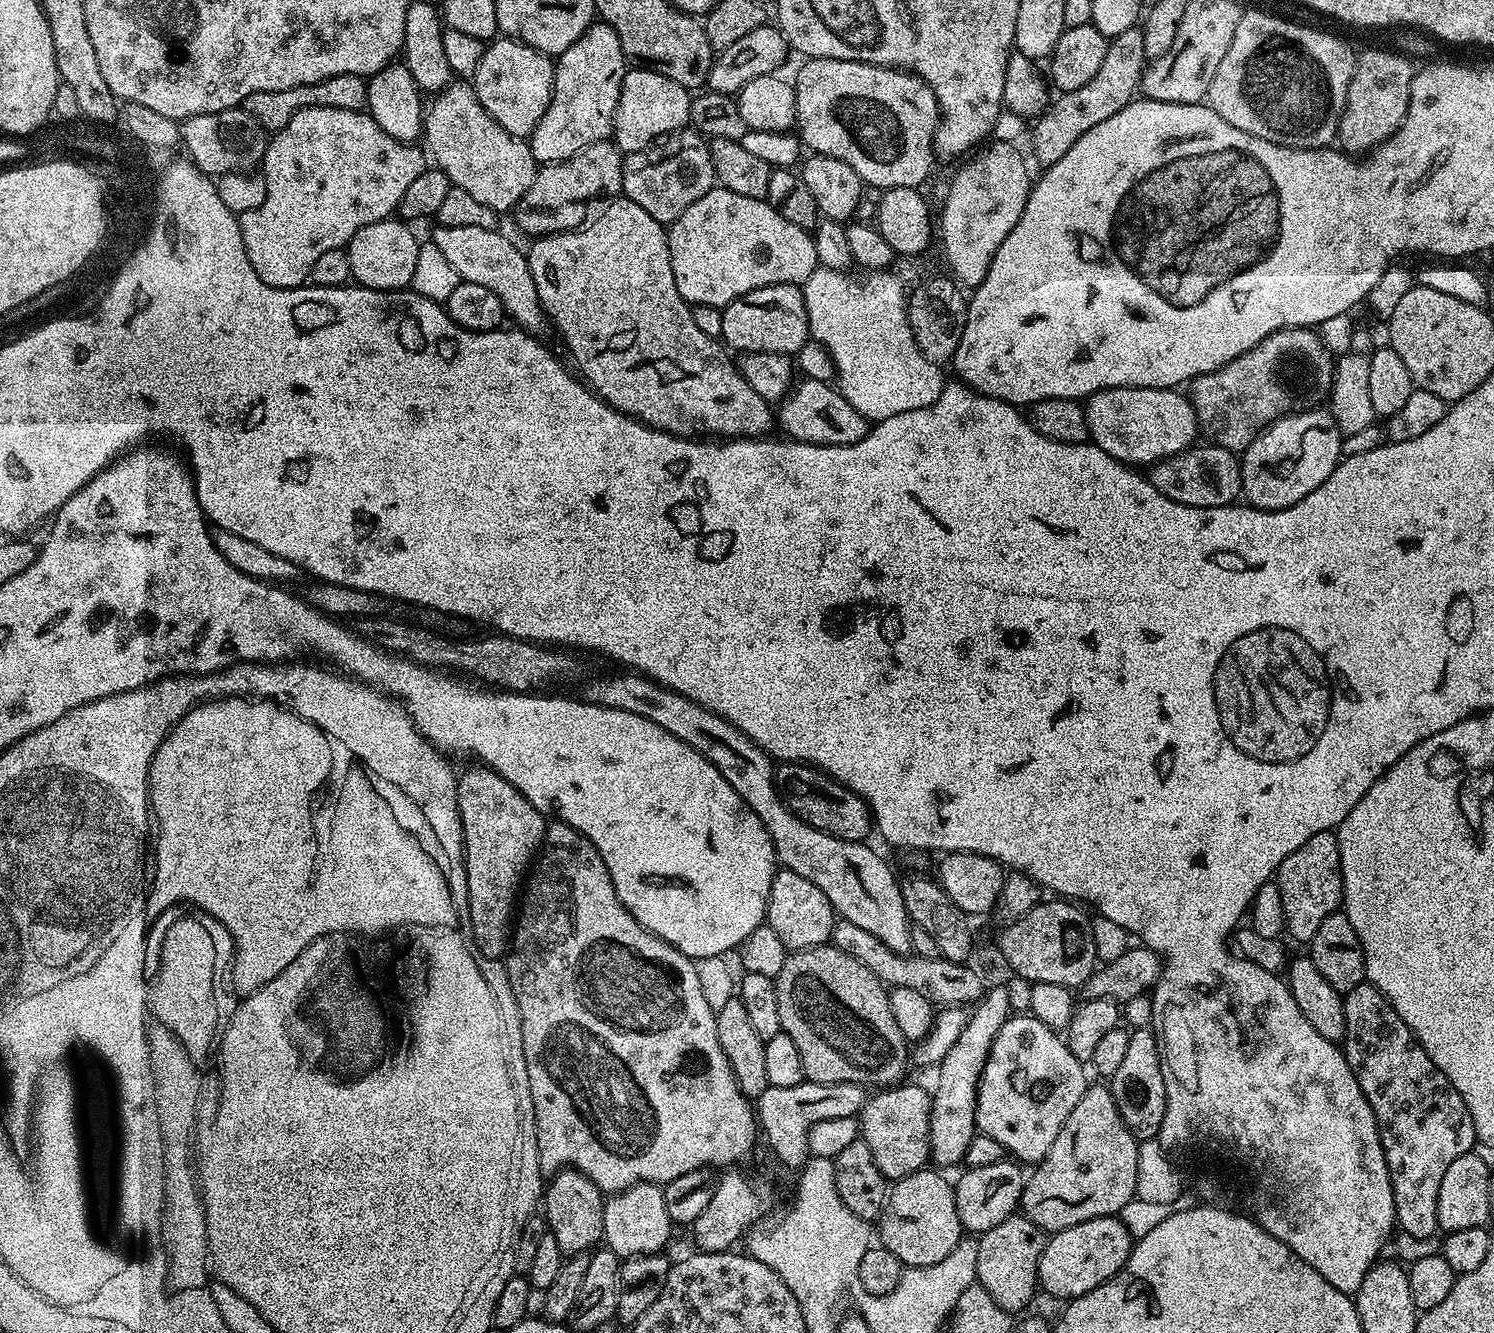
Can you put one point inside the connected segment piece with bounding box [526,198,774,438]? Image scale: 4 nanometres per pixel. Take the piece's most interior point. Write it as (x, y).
(607, 287)

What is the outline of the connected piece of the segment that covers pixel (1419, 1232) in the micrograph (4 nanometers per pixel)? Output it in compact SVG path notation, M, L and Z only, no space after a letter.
M1365 982L1354 986L1354 990L1343 993L1343 998L1346 1034L1342 1041L1342 1051L1346 1062L1356 1069L1358 1086L1362 1086L1362 1094L1366 1102L1370 1102L1370 1110L1374 1110L1374 1118L1378 1122L1378 1134L1394 1190L1396 1223L1399 1231L1414 1238L1422 1238L1425 1242L1431 1241L1431 1236L1437 1235L1440 1226L1438 1186L1442 1186L1442 1177L1454 1158L1477 1147L1474 1118L1470 1118L1466 1102L1462 1102L1462 1094L1450 1086L1450 1078L1446 1078L1446 1074L1442 1074L1442 1070L1430 1062L1430 1054L1422 1050L1410 1026L1398 1018L1398 1010L1390 1006L1390 1002L1373 984Z

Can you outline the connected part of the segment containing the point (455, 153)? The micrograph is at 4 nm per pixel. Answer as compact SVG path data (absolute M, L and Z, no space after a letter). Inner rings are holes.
M453 82L443 92L435 93L433 100L424 114L422 140L428 143L427 155L436 159L435 167L443 170L451 187L466 190L482 206L490 206L497 214L511 213L530 190L538 171L531 143L502 130L478 102L471 83Z

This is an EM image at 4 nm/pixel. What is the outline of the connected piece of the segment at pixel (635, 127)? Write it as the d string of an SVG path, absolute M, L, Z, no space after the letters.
M629 67L624 74L622 90L618 94L618 106L612 119L612 135L621 153L637 152L650 146L659 136L685 127L690 121L692 96L689 89L678 86L670 78L649 68Z

